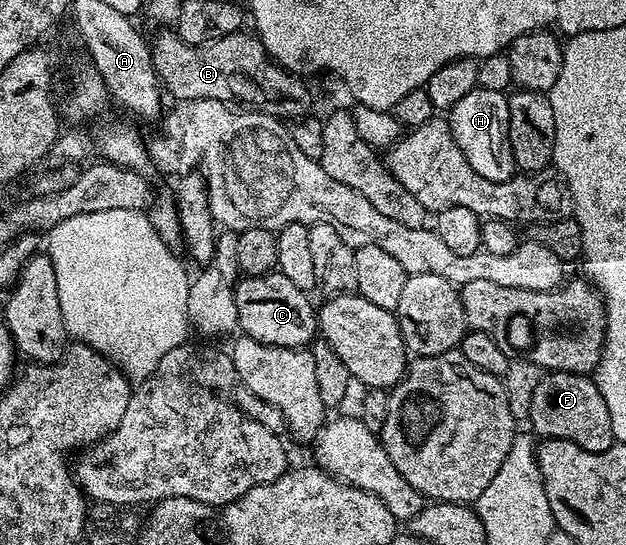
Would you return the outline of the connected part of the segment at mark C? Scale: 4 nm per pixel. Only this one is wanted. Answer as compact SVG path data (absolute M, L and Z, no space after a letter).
M273 271L263 276L243 276L234 285L238 331L242 335L253 338L259 344L268 344L278 348L307 348L317 336L317 308L311 305L311 296L308 293L297 290L285 274Z

